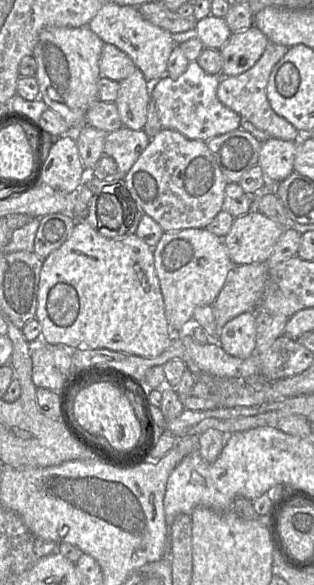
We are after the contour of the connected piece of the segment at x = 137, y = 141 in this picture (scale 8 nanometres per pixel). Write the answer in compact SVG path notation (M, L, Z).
M121 127L107 133L103 153L116 162L120 175L125 175L146 149L150 139L144 130L134 131Z

